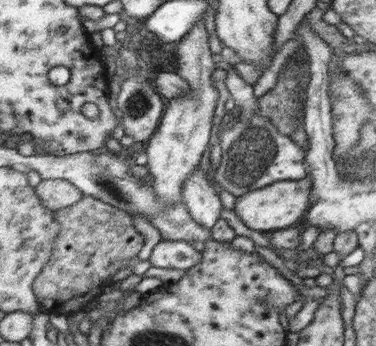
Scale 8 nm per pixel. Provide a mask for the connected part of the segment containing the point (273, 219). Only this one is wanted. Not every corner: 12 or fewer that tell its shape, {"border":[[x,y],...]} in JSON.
{"border":[[312,179],[277,181],[236,198],[247,228],[279,231],[309,208]]}

